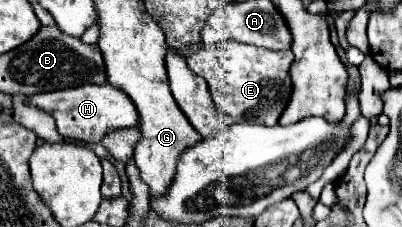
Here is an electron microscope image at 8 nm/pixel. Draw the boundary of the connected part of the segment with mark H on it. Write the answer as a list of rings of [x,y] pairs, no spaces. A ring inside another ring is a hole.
[[[108,82],[36,94],[30,96],[30,102],[56,118],[56,126],[62,138],[72,138],[86,144],[98,144],[104,134],[112,130],[138,128],[140,122],[140,116],[136,116],[136,106],[132,106],[132,98],[128,98],[128,94],[124,94],[122,90],[112,88]]]

